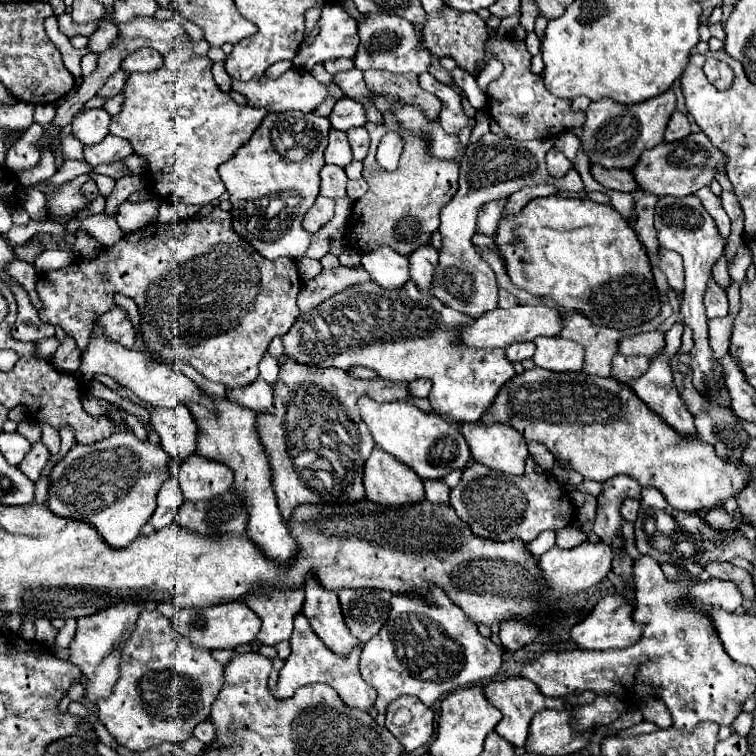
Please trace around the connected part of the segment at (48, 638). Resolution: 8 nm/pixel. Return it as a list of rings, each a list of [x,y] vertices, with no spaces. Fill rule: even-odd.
[[[39,618],[34,621],[36,627],[36,637],[38,642],[54,644],[55,636],[58,630],[56,630],[47,618]]]

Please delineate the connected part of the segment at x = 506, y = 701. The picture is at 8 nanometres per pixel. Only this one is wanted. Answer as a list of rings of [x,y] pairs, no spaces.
[[[507,678],[503,682],[489,682],[485,686],[485,696],[487,696],[489,704],[493,704],[503,714],[501,722],[495,726],[495,732],[499,736],[503,736],[505,740],[509,740],[513,746],[523,746],[525,744],[531,716],[535,716],[541,710],[565,710],[565,700],[543,696],[537,690],[537,686],[527,678]]]

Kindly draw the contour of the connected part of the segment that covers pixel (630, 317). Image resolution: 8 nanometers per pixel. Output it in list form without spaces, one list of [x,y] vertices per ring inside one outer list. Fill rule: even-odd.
[[[547,196],[547,198],[537,198],[533,202],[529,202],[523,212],[519,212],[517,216],[509,216],[509,218],[503,218],[501,224],[499,224],[499,230],[497,230],[497,236],[495,236],[495,242],[497,242],[497,248],[505,260],[505,266],[507,266],[507,272],[511,276],[511,282],[535,296],[541,296],[541,298],[547,298],[549,302],[565,308],[565,310],[579,310],[581,314],[585,314],[589,320],[593,320],[595,324],[599,326],[607,326],[607,328],[615,328],[615,330],[627,330],[627,328],[635,328],[635,326],[641,326],[649,320],[653,320],[659,310],[661,310],[661,292],[657,290],[655,286],[655,280],[653,280],[653,272],[651,272],[651,264],[649,264],[649,258],[645,254],[645,248],[643,244],[639,242],[635,230],[629,226],[629,222],[609,204],[597,204],[597,202],[591,202],[591,200],[581,200],[581,198],[559,198],[559,196]]]

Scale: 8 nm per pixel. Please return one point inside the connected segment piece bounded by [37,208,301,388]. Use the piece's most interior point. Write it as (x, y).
(206, 298)

